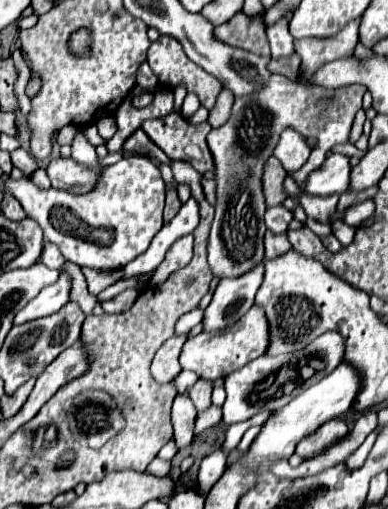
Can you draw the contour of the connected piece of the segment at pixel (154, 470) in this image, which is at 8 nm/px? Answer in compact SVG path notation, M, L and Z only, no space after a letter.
M157 456L146 469L146 472L155 476L167 476L169 474L171 462L160 460Z

